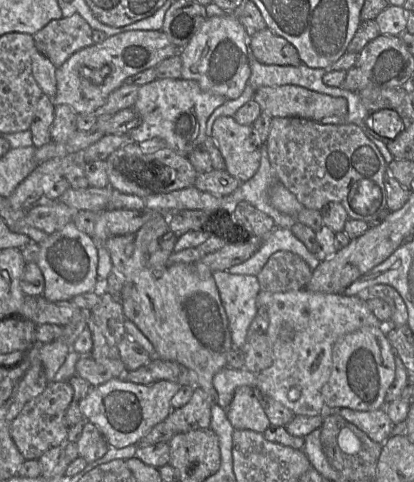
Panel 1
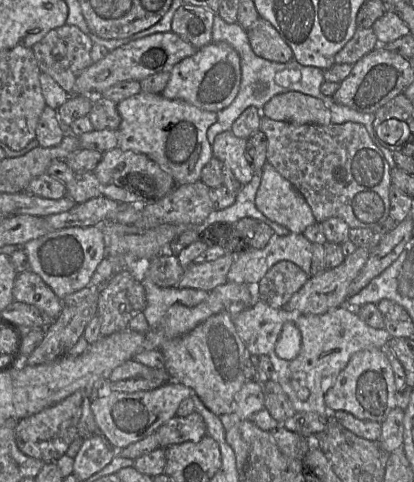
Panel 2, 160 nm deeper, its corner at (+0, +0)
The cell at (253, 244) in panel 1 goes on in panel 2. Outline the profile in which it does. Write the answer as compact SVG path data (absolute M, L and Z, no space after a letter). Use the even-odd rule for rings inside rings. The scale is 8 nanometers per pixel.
M228 252L214 261L193 262L185 269L177 287L210 292L217 286L228 282L227 275L233 262L234 255Z

